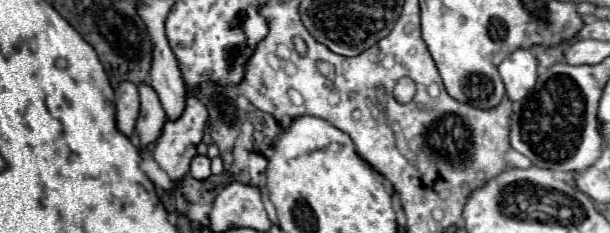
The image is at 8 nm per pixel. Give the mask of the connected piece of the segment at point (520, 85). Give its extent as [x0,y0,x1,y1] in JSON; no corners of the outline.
[498,50,538,102]

